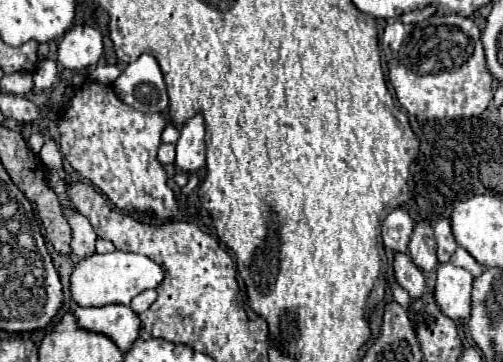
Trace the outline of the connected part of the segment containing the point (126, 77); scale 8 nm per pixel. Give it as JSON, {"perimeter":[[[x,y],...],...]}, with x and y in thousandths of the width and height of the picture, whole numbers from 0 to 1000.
{"perimeter":[[[284,146],[272,169],[256,174],[229,218],[225,246],[241,279],[276,307],[328,307],[336,296],[316,174],[296,146]]]}

